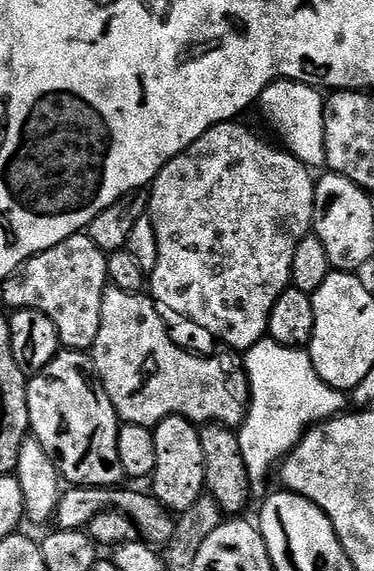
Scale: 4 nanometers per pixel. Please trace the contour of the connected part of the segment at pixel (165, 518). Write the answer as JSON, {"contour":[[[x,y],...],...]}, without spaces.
{"contour":[[[74,487],[61,490],[58,509],[54,520],[55,530],[84,531],[98,517],[107,511],[120,511],[137,529],[139,538],[149,545],[166,545],[176,532],[176,519],[173,512],[164,507],[156,496],[144,491],[124,491],[110,487]]]}

